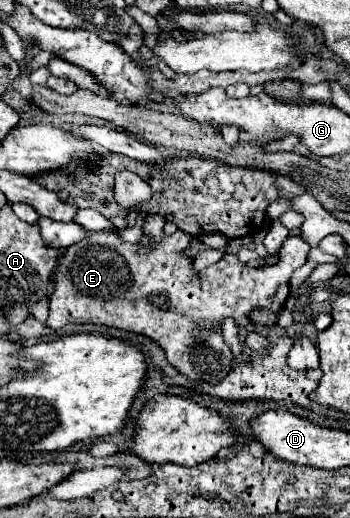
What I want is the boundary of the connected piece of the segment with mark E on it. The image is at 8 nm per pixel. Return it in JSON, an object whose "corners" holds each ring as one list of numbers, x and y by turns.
{"corners":[[149,215,143,221,143,233,155,239,153,249,143,249,137,243,125,243,111,231,91,231,87,239,71,245,63,253,61,265,57,269,55,291,51,293,51,301,49,301,51,313,47,325,51,329,61,329,67,323,93,323,93,325,107,325,107,327,145,335,163,349,167,361,189,381,217,385,233,367,231,349,225,345,219,333,221,319,233,317,243,327,241,313,251,313,253,309,267,309,271,313,279,313,289,295,289,277,295,269,307,263,307,253,311,247,305,243,301,235,295,235,283,243,279,251,279,263,273,267,251,269,243,265,237,259,237,255,225,253,219,263,203,271,191,271,193,259,187,257,183,249,189,246,192,236,183,231,177,231,171,237,165,235,163,221,165,219,161,215]]}

